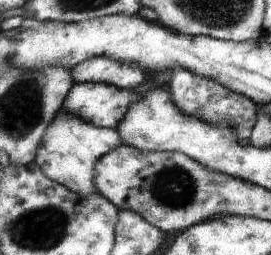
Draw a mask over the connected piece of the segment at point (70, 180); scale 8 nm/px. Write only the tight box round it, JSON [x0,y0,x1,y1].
[35,109,122,197]

